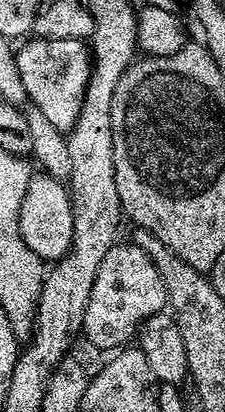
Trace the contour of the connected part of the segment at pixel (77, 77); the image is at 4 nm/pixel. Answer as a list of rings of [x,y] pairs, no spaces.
[[[31,37],[16,50],[20,79],[33,109],[44,114],[49,123],[63,132],[69,132],[76,124],[83,104],[87,80],[92,69],[92,54],[87,43],[80,38]]]

